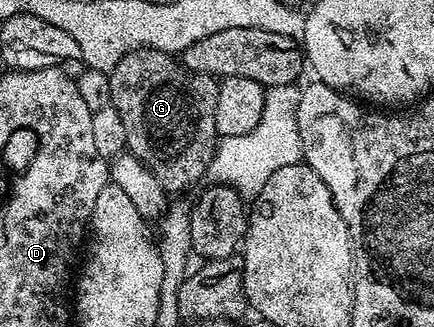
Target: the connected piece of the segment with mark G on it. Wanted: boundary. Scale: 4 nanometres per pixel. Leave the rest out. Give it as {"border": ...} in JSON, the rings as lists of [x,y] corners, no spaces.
{"border":[[[133,49],[127,53],[118,64],[110,71],[112,79],[112,103],[111,108],[116,109],[116,113],[120,116],[120,125],[124,128],[124,137],[128,140],[126,145],[127,152],[135,154],[138,160],[148,168],[158,179],[158,183],[169,194],[176,193],[179,189],[184,189],[187,185],[195,183],[199,177],[205,176],[208,160],[212,158],[214,146],[217,144],[216,128],[214,127],[214,107],[218,103],[218,81],[217,78],[206,75],[205,73],[190,73],[184,68],[183,64],[173,54],[163,53],[160,49]]]}

